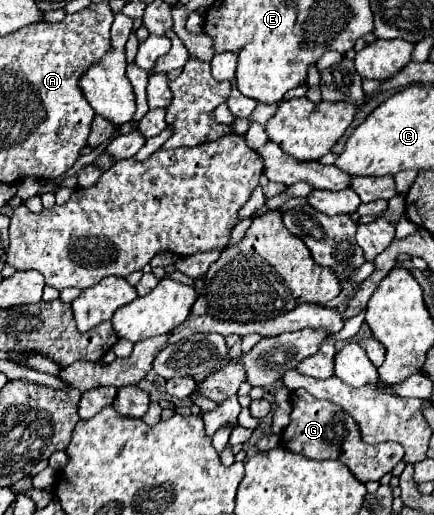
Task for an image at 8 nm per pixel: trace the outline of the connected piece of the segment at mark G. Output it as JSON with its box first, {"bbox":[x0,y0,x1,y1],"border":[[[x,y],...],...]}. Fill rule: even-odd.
{"bbox":[281,388,403,482],"border":[[[303,388],[297,392],[291,392],[291,422],[281,432],[281,444],[293,452],[301,452],[307,458],[315,460],[341,460],[345,466],[351,468],[357,480],[369,482],[369,480],[381,480],[383,474],[391,472],[393,466],[403,460],[403,446],[397,442],[381,442],[381,444],[365,444],[359,432],[357,422],[341,410],[341,406],[319,400],[305,392]]]}

